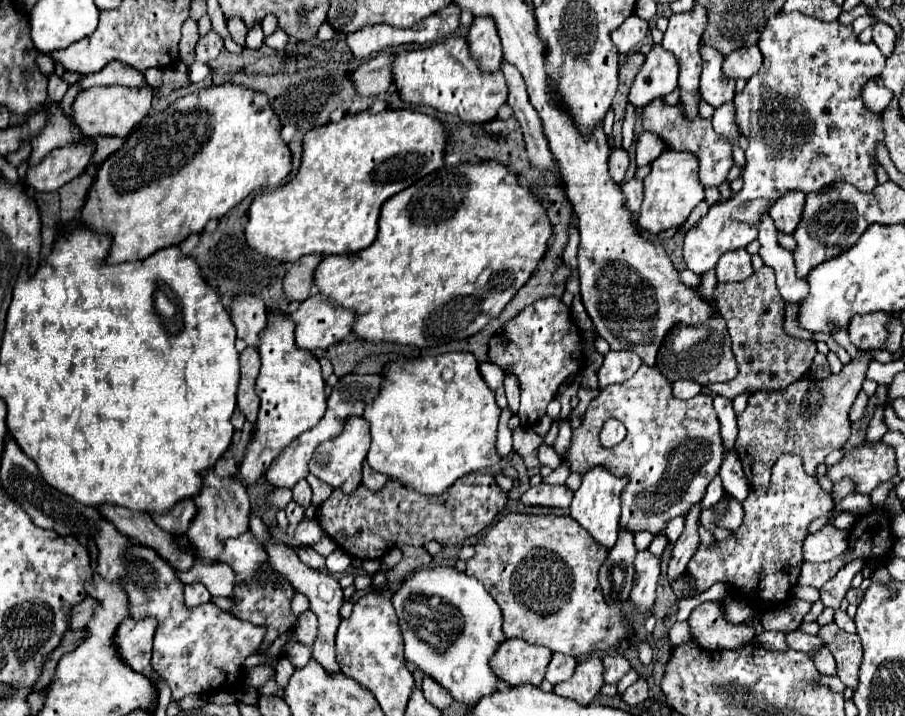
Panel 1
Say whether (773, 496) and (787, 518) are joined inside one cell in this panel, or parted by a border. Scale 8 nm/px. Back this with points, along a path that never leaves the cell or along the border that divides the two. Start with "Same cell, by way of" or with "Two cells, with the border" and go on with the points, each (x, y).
Same cell, by way of (781, 507)

